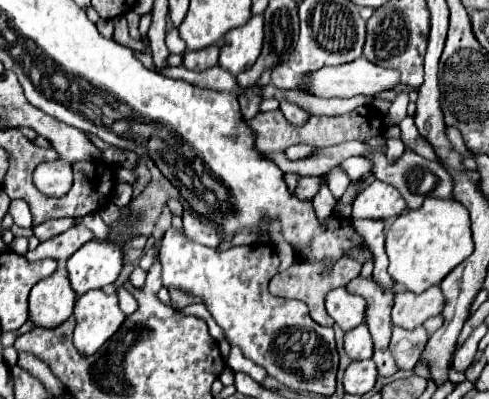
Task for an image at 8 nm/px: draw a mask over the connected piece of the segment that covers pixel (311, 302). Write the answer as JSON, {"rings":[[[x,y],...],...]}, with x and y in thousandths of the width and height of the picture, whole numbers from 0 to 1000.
{"rings":[[[697,647],[687,654],[681,667],[665,669],[658,657],[648,654],[624,654],[603,659],[595,664],[587,679],[562,689],[550,709],[550,729],[554,739],[566,739],[566,744],[583,744],[583,749],[611,749],[611,754],[624,754],[628,769],[632,769],[632,789],[640,805],[648,805],[652,815],[661,820],[677,820],[681,815],[681,799],[673,794],[673,784],[665,779],[665,739],[693,719],[693,714],[710,714],[722,694],[730,694],[738,684],[740,664],[734,654],[722,654],[716,647]]]}

